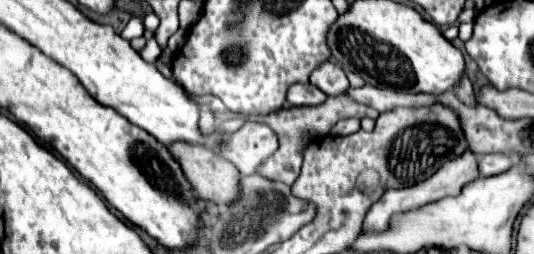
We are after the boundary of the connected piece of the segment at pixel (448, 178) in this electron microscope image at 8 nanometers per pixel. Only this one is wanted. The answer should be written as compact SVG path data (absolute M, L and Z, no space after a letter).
M466 150L462 156L456 156L454 160L448 160L446 164L442 164L442 168L426 178L424 182L418 182L414 186L408 186L408 188L400 188L400 190L386 190L384 196L368 210L366 214L366 220L364 220L364 230L374 230L374 232L380 232L380 230L386 230L388 228L388 222L390 222L390 216L396 214L396 212L406 212L406 210L414 210L414 208L420 208L424 204L430 204L430 202L436 202L440 198L446 198L446 196L458 196L458 192L466 186L466 182L470 180L476 180L480 176L480 170L478 170L478 156L470 150Z

